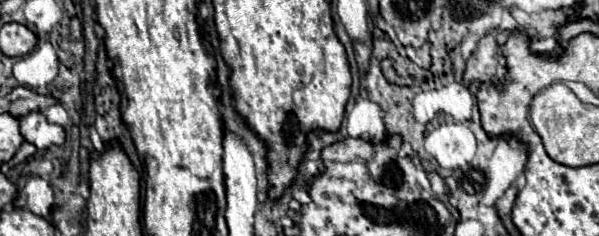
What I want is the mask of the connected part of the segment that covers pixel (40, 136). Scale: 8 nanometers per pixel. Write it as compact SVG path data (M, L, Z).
M39 111L19 117L19 125L21 125L23 139L27 143L33 143L37 149L47 149L51 145L63 145L65 141L63 127L47 123L47 119Z

